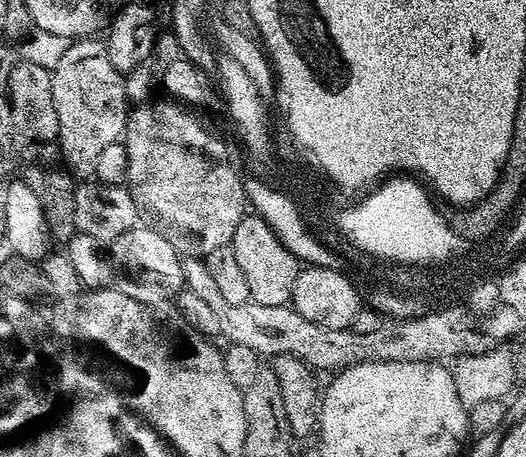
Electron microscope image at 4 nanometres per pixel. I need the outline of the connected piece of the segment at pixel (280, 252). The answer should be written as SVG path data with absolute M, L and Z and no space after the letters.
M248 214L236 228L230 245L247 276L251 301L264 306L287 305L300 271L300 260L283 245L267 222L258 215Z

